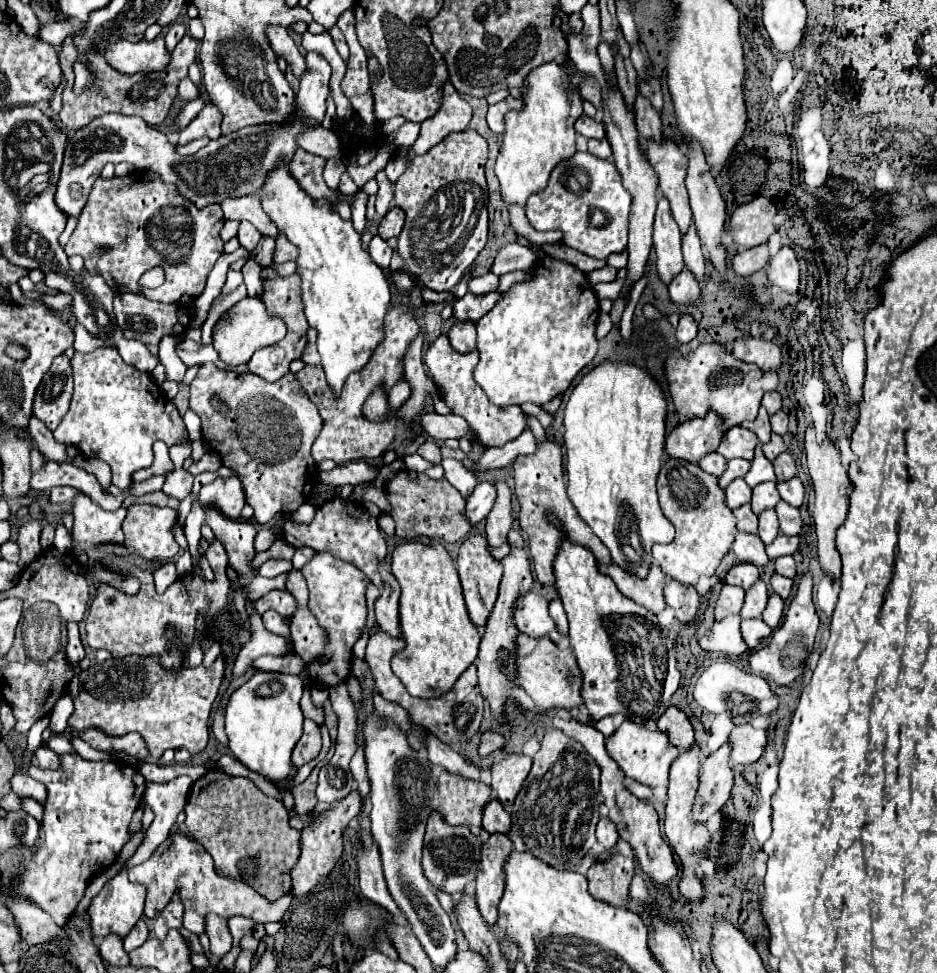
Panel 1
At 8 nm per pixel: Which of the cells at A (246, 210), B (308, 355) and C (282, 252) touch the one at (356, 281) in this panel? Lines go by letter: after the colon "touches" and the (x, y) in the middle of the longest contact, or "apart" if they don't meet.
A: touches (267, 214)
B: touches (318, 353)
C: touches (290, 242)

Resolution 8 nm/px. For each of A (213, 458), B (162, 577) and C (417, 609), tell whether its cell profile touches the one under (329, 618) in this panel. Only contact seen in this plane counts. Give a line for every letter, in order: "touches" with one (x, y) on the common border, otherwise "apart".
A: apart
B: apart
C: apart

